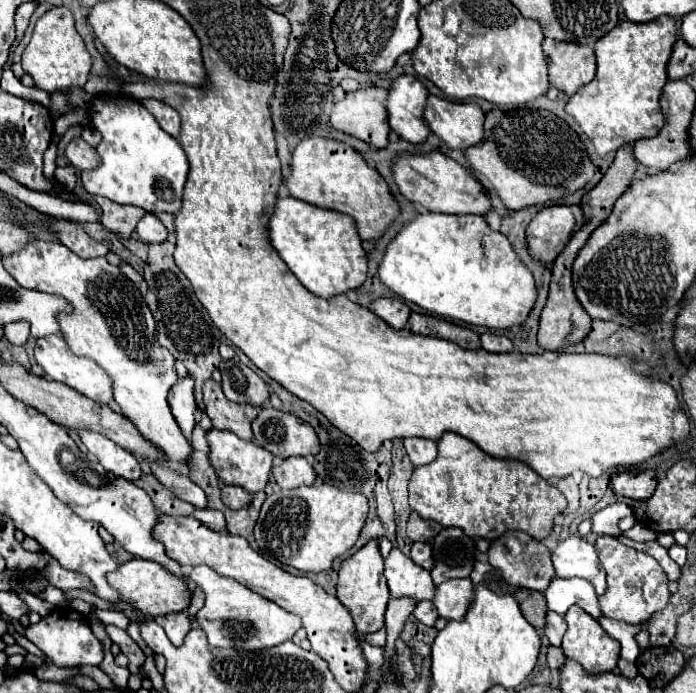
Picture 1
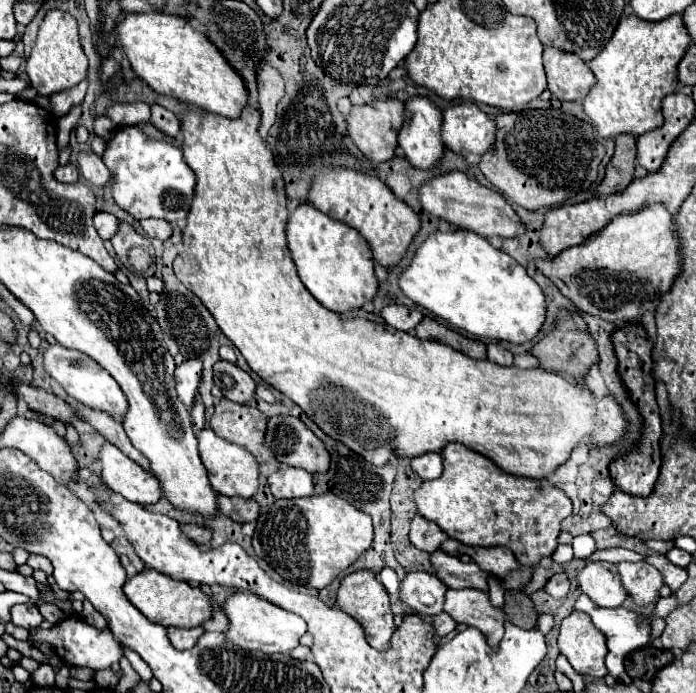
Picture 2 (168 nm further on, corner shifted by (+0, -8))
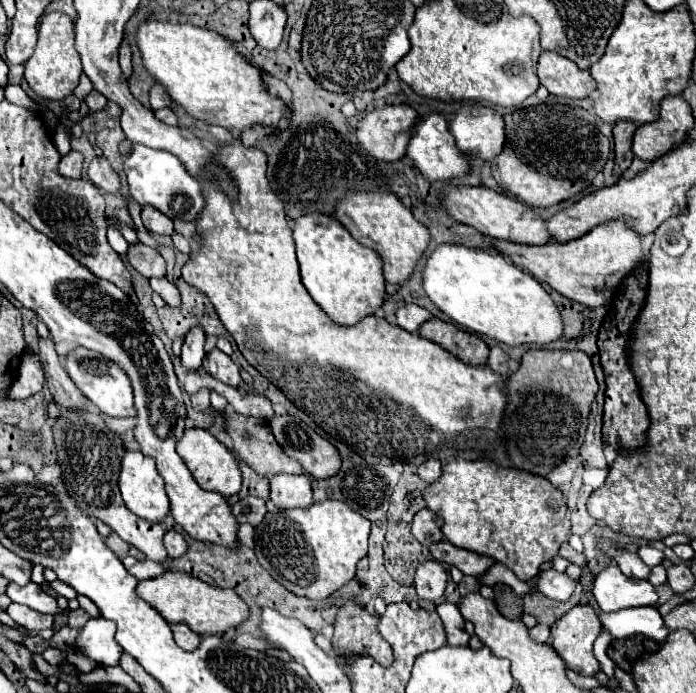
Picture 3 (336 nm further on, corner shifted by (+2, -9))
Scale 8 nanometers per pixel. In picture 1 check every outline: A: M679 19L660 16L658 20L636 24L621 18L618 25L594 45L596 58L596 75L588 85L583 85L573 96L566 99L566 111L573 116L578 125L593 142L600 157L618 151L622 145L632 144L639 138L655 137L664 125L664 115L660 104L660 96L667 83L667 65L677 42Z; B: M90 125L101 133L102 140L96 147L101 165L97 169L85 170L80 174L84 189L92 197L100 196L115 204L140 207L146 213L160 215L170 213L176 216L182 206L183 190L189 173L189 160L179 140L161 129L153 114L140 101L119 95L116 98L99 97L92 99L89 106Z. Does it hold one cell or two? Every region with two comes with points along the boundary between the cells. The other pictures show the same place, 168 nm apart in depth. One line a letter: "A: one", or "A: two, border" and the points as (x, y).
A: one
B: one

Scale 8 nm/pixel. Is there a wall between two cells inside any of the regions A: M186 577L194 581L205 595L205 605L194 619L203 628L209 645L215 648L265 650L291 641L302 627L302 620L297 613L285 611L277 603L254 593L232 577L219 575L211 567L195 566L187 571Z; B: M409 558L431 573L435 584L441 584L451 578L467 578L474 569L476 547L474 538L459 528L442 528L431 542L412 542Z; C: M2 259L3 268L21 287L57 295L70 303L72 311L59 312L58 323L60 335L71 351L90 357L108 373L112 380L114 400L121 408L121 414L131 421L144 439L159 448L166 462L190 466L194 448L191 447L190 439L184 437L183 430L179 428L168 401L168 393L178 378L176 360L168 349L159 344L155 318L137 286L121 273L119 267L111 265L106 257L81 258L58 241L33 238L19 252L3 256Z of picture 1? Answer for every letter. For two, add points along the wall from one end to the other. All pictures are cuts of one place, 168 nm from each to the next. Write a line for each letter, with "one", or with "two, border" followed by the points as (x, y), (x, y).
A: one
B: two, border (430, 542), (434, 563), (430, 572)
C: one

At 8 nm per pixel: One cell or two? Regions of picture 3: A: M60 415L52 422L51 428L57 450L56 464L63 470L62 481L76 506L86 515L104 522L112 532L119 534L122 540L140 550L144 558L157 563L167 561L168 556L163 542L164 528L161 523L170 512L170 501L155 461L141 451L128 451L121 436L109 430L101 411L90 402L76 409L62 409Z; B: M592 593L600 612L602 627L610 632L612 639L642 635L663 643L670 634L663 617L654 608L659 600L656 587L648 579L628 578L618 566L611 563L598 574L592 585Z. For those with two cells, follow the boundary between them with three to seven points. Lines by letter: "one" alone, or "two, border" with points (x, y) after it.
A: two, border (127, 450), (120, 463), (117, 480), (120, 496), (125, 505), (137, 516), (160, 523)
B: two, border (652, 607), (650, 605), (642, 605), (616, 611), (601, 611)

